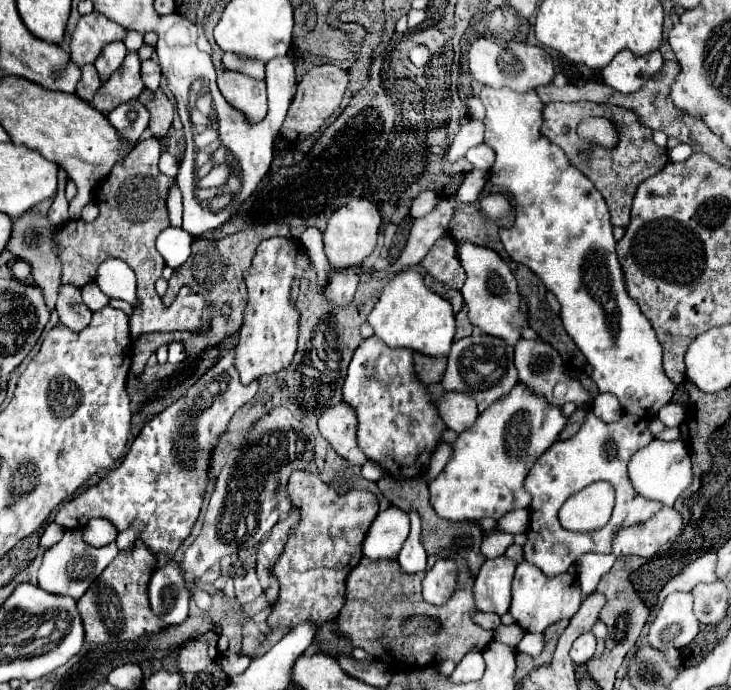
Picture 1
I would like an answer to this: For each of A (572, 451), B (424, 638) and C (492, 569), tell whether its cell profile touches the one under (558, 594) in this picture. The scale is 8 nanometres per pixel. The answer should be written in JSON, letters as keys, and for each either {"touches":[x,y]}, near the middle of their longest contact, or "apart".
{"A":{"touches":[543,571]},"B":"apart","C":{"touches":[510,587]}}

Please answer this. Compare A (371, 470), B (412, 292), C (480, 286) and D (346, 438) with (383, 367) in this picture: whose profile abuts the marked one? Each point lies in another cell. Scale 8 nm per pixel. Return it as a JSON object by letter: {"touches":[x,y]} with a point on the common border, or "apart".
{"A":{"touches":[379,464]},"B":{"touches":[392,347]},"C":"apart","D":{"touches":[356,428]}}

